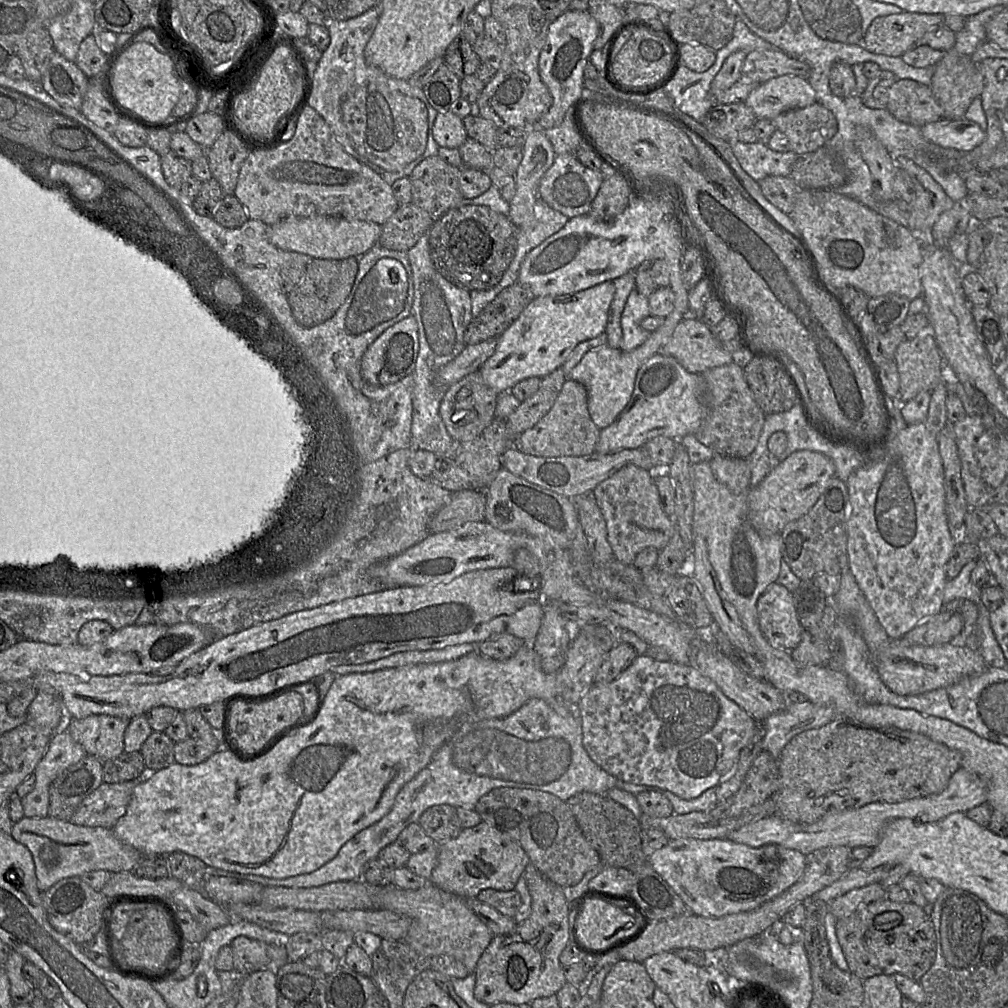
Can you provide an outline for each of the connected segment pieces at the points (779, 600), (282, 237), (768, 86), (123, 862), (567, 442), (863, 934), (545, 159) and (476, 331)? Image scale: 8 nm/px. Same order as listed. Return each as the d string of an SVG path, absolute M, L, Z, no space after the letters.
M772 583L758 598L757 621L762 634L778 650L791 652L802 639L794 594L784 586Z
M327 216L287 217L268 225L269 240L276 247L321 259L361 257L378 243L381 232L382 225L375 222Z
M783 75L760 83L751 91L744 103L752 109L757 120L772 120L783 112L797 108L804 108L816 103L816 94L813 87L805 77Z
M49 816L23 817L14 823L11 835L15 841L26 846L31 852L41 892L50 889L62 879L80 877L92 871L132 872L144 858L137 849L119 840L112 829L80 826Z
M567 379L549 412L520 434L512 445L525 454L541 457L584 456L596 451L600 431L588 411L586 387Z
M884 898L837 919L836 936L849 971L862 980L876 975L902 974L920 981L936 958L936 934L929 908L913 902L898 903Z
M541 130L528 131L522 151L523 158L514 175L516 193L509 202L507 215L519 230L532 224L540 180L556 157L550 140Z
M518 281L503 289L470 322L465 333L465 344L498 338L534 298L531 289Z

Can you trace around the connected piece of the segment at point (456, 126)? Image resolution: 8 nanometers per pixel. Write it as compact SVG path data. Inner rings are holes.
M428 106L429 134L440 147L459 148L468 138L463 120L450 110L437 112Z

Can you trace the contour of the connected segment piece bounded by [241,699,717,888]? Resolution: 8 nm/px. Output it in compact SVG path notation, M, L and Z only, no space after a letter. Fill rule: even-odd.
M530 699L527 701L523 706L521 706L518 710L510 714L509 716L506 716L504 718L499 718L499 719L488 719L488 720L481 720L478 722L472 722L472 723L467 723L463 726L461 726L439 749L436 751L436 753L433 755L431 761L429 764L422 769L411 781L406 783L403 788L399 791L399 793L396 796L395 802L391 810L386 814L381 820L376 822L375 824L363 829L359 833L357 833L354 837L352 837L350 840L348 840L339 850L337 855L324 864L322 867L317 869L314 872L308 873L308 874L302 874L298 876L293 876L285 879L272 879L272 878L267 878L263 876L258 876L258 875L251 875L247 874L247 877L244 877L244 881L251 881L258 883L262 885L264 888L266 887L285 887L285 888L313 888L313 887L320 887L323 885L327 885L330 883L335 883L335 882L347 882L347 881L356 881L356 880L362 880L362 871L363 867L367 862L370 860L376 859L379 852L386 847L387 845L394 843L399 834L411 823L417 823L420 816L430 807L435 806L435 805L440 805L440 804L448 804L452 805L454 807L462 807L467 810L475 810L476 804L479 801L479 799L486 795L488 792L495 788L500 788L500 787L511 787L511 788L522 788L522 789L533 789L533 790L541 790L544 792L548 792L553 794L554 796L560 798L563 801L567 801L569 798L574 796L575 794L578 794L580 792L588 791L594 794L598 795L606 795L607 792L612 789L612 788L619 788L622 790L625 790L627 792L630 792L633 794L635 797L638 793L640 792L646 792L646 791L655 791L658 792L662 795L664 795L672 804L674 814L688 814L691 812L704 812L704 811L709 811L712 809L716 804L717 804L717 797L716 797L716 787L710 788L706 790L704 793L702 793L699 797L691 799L691 800L685 800L683 798L678 797L674 793L656 787L656 786L646 786L646 785L637 785L629 782L624 782L608 772L606 772L604 769L602 769L598 764L596 764L588 755L587 751L585 750L583 746L583 733L582 733L582 725L581 721L577 715L577 712L574 709L574 712L576 714L570 714L569 716L561 716L559 715L546 701L541 700L541 699Z

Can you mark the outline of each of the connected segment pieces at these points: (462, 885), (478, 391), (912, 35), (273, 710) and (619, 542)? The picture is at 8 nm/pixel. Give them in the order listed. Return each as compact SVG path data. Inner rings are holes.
M485 822L463 828L457 837L437 843L437 846L437 864L428 882L462 898L476 898L485 889L514 890L530 863L528 855L515 840Z
M479 370L449 386L440 404L440 415L450 436L456 442L467 442L479 436L495 418L498 396L484 383Z
M903 12L874 19L863 36L862 46L871 53L902 57L927 34L944 26L941 14Z
M290 692L264 704L236 702L229 713L229 729L236 745L247 753L261 753L285 730L309 716L304 714L304 700L297 692Z
M628 464L599 483L592 491L605 519L607 540L614 559L633 565L636 555L647 547L661 550L675 534L674 522L664 512L654 473Z

